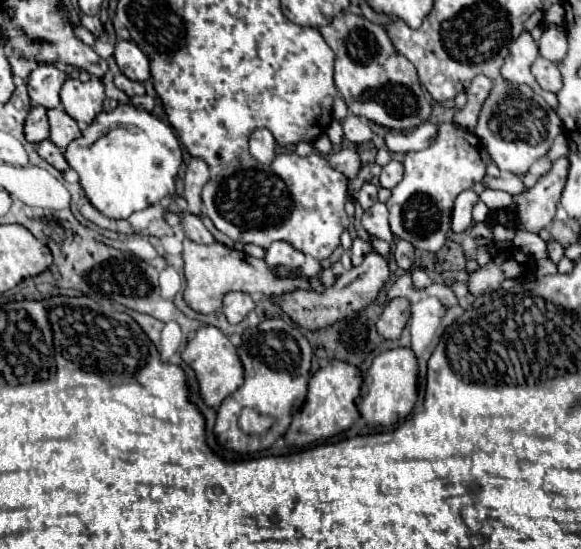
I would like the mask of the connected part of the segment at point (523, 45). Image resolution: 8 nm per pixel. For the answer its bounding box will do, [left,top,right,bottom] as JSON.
[502,31,558,111]

